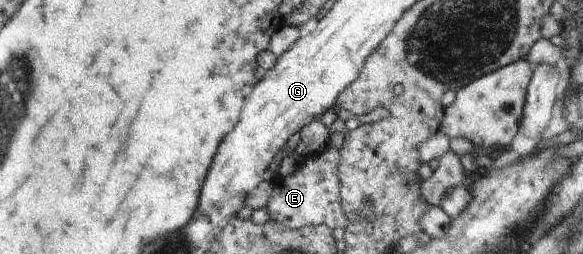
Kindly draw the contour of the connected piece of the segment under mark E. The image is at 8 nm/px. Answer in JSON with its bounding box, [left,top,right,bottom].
[266,145,348,230]

